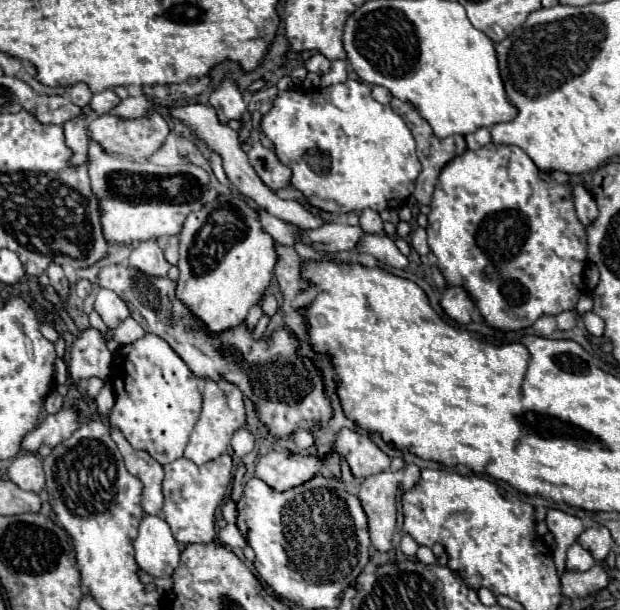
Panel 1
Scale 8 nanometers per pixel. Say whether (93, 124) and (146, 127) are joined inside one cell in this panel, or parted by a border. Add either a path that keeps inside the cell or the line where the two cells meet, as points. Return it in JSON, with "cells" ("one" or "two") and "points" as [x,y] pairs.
{"cells":"one","points":[[121,129],[129,124]]}

